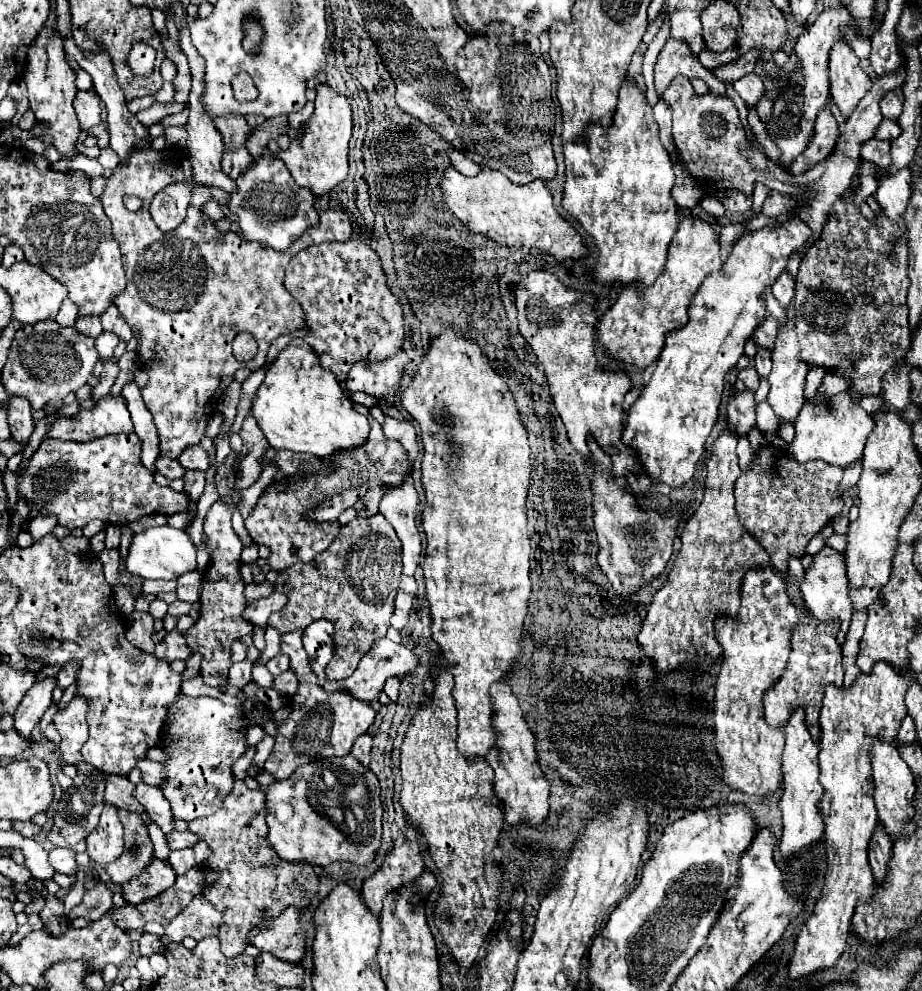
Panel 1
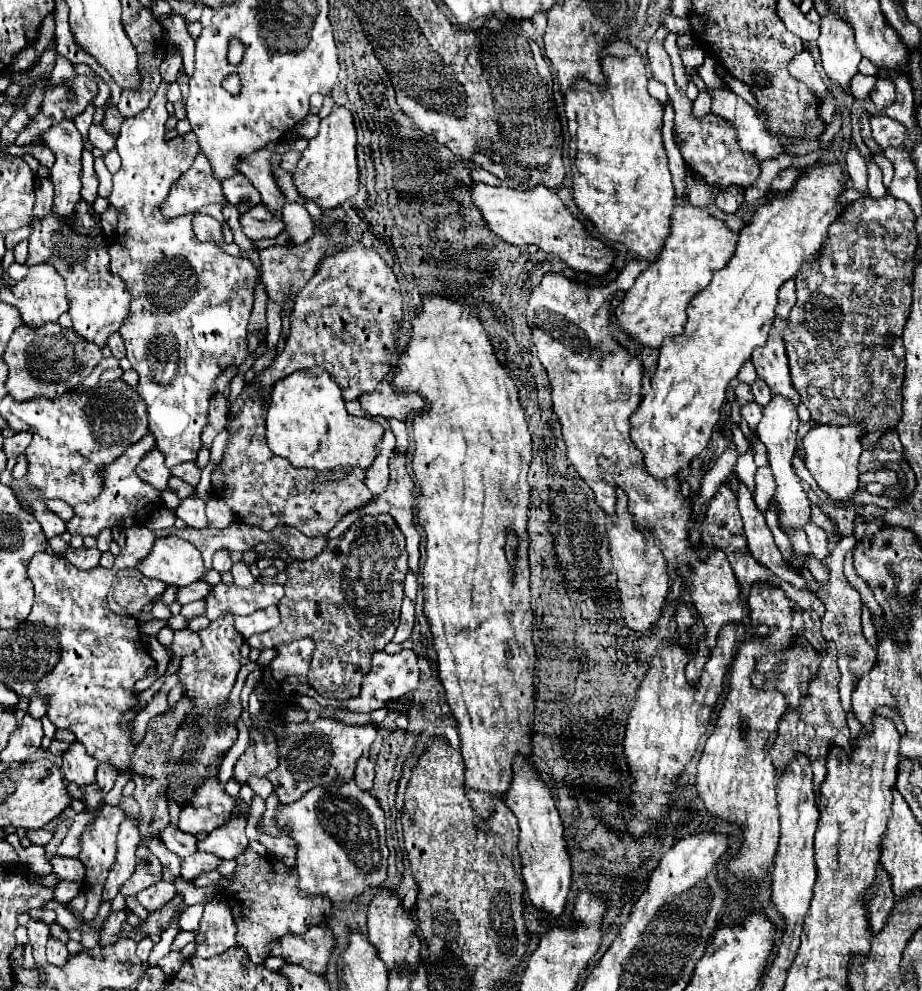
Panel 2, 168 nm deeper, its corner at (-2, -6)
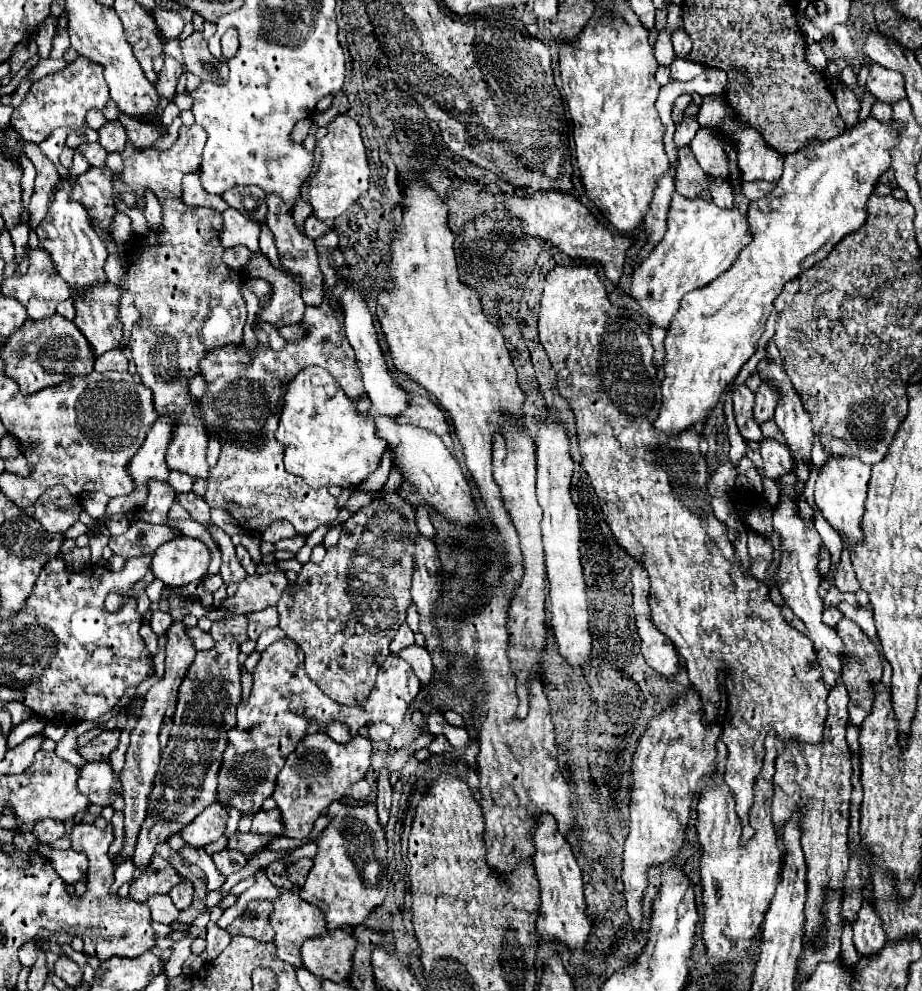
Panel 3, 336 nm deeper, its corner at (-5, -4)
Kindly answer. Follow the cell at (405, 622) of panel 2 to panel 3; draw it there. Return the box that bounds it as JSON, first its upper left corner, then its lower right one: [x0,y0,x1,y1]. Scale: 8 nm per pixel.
[391,623,415,655]

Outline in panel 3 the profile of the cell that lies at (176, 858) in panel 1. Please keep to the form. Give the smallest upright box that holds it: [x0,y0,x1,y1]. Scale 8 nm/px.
[215,849,247,877]

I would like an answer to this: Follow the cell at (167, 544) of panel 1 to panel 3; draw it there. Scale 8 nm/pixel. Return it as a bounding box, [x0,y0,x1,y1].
[151,537,209,587]

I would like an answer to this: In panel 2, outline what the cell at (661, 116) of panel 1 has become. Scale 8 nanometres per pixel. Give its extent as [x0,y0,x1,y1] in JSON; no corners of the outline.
[648,79,668,105]

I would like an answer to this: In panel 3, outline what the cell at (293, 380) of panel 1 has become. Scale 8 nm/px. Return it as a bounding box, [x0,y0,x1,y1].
[275,367,385,489]

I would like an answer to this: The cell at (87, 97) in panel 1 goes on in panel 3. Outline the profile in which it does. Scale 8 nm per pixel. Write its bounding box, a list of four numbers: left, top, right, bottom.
[99,121,127,153]

